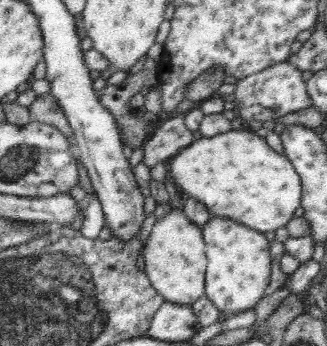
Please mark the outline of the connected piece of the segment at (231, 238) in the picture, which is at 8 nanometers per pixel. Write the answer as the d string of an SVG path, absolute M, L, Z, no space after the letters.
M211 215L210 220L201 229L207 256L204 295L213 302L219 312L229 317L252 309L264 297L263 292L269 285L272 261L271 254L269 254L269 239L265 238L264 232L249 229L238 221L219 215Z

